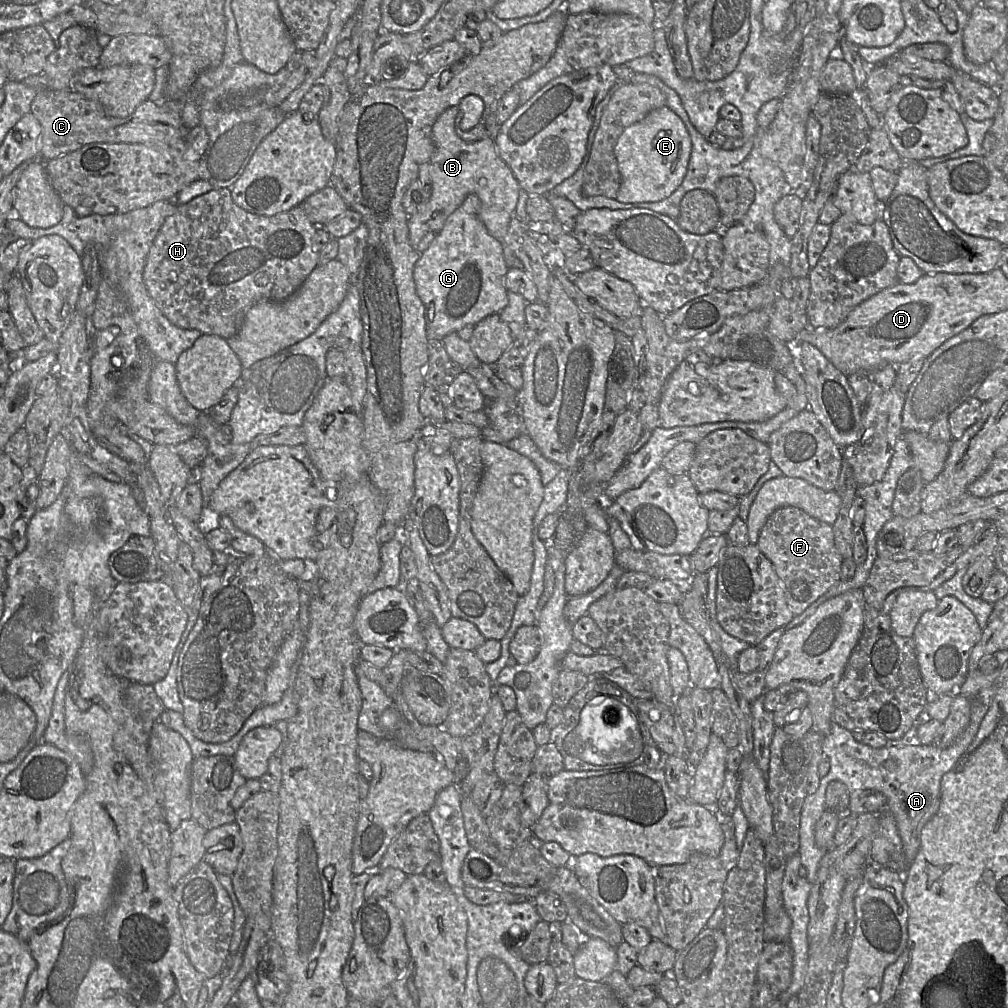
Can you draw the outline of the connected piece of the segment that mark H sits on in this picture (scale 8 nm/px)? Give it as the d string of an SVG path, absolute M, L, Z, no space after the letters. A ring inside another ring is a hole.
M216 188L184 205L178 205L176 212L165 220L150 248L143 271L143 280L154 303L173 325L182 329L195 329L202 334L217 335L229 339L240 330L247 311L253 305L261 301L284 301L302 285L311 271L318 265L319 253L313 249L315 233L316 226L310 222L300 205L273 216L257 215L238 207L232 200L229 188Z

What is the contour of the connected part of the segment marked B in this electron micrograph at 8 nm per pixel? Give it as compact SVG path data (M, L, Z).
M449 107L433 124L432 139L435 148L429 160L432 190L427 204L408 217L409 242L411 246L416 247L426 233L438 233L466 196L475 194L480 200L477 216L488 233L502 244L505 263L508 268L512 268L517 257L505 243L505 236L509 222L515 215L520 186L509 166L499 156L493 138L465 142L457 135L454 122L457 112L458 107Z

